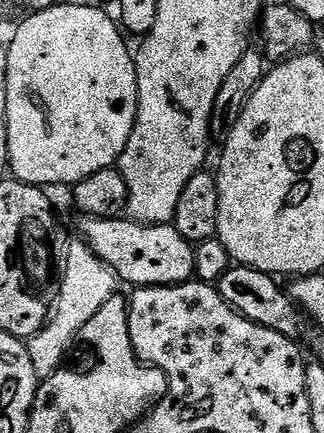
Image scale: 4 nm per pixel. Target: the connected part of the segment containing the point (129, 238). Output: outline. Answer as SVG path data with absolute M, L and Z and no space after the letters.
M90 215L80 221L80 238L122 284L130 283L130 288L174 287L190 282L195 276L194 244L188 243L172 223L138 223L128 217L96 219Z

